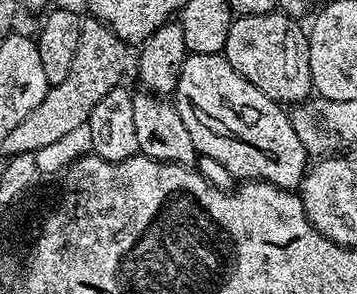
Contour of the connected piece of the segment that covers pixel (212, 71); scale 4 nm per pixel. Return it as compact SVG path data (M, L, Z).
M191 55L183 62L183 69L180 72L179 81L173 92L173 100L175 99L174 112L181 119L181 123L185 123L185 131L189 131L189 139L193 139L193 147L196 154L208 157L209 159L217 159L217 163L221 163L221 167L225 167L225 171L229 171L240 182L263 182L269 185L275 185L279 189L288 189L291 191L298 190L309 168L309 154L307 148L303 146L303 138L291 126L291 121L286 117L284 110L280 108L274 101L270 101L265 95L261 95L261 91L257 91L257 87L253 87L253 83L249 83L235 69L234 65L223 55Z

